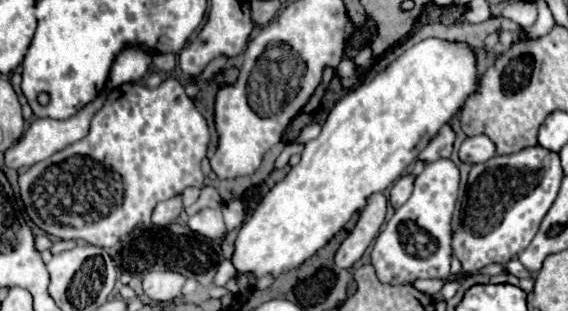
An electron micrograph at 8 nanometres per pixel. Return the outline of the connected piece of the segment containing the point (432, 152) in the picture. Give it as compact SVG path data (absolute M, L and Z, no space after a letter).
M444 125L436 137L428 143L428 147L420 153L420 159L424 159L426 163L432 163L436 159L442 159L442 157L450 157L452 153L452 145L454 145L454 129L450 125Z

